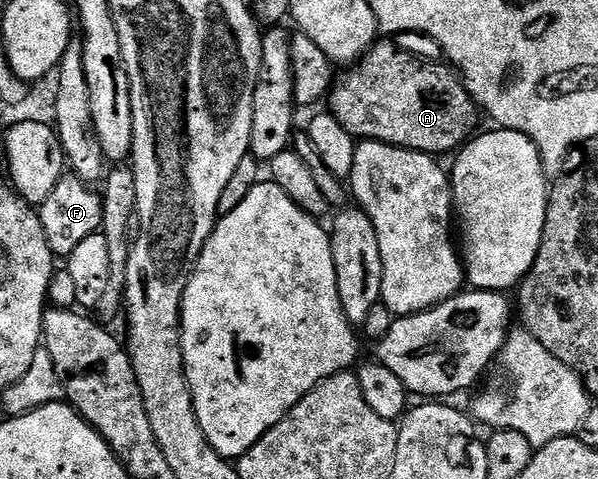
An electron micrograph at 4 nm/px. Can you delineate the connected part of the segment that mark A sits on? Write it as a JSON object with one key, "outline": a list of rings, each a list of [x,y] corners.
{"outline":[[[385,37],[373,44],[373,47],[366,53],[365,58],[360,60],[356,65],[350,66],[346,75],[338,74],[333,84],[332,91],[327,96],[328,110],[335,117],[335,121],[339,121],[339,125],[343,125],[343,129],[347,129],[347,133],[351,133],[353,138],[358,141],[374,139],[380,143],[386,143],[392,147],[402,147],[408,151],[421,151],[424,155],[441,157],[444,151],[450,153],[456,152],[478,130],[477,114],[479,108],[477,102],[469,95],[469,90],[465,87],[465,80],[448,62],[440,61],[441,63],[432,63],[429,59],[420,59],[417,55],[412,55],[405,47],[400,47],[400,42],[394,41],[392,38]]]}

